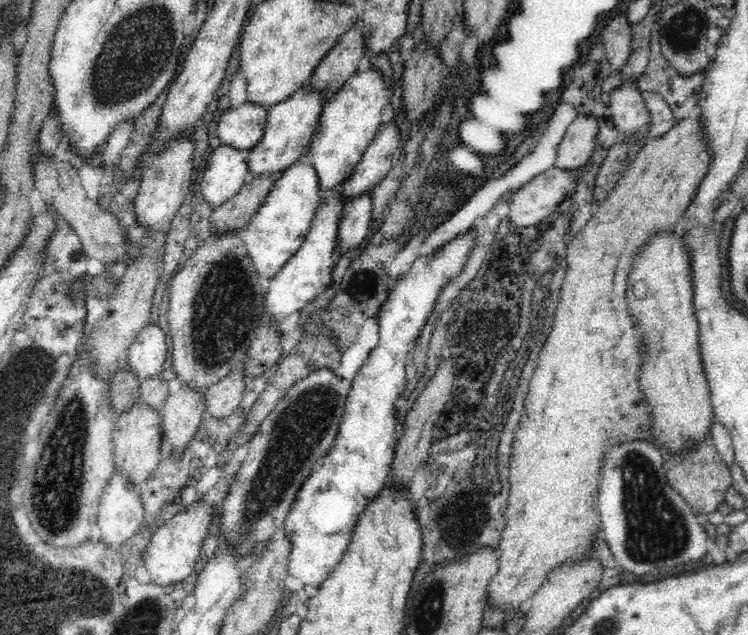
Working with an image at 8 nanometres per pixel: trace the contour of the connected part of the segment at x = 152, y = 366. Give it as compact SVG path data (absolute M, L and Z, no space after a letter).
M146 325L130 345L126 361L130 363L130 369L143 380L157 376L164 369L166 354L168 346L164 330L158 326Z

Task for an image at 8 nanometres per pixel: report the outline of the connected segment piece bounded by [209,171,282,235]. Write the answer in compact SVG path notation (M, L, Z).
M274 171L268 175L260 174L248 178L236 196L214 208L209 217L211 234L244 228L263 205L264 199L273 190L272 185L280 178L280 174L282 171Z

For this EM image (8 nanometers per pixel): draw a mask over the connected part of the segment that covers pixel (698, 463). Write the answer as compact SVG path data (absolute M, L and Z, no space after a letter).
M708 438L708 442L704 442L704 446L700 446L692 458L688 458L688 466L680 466L680 462L663 462L663 467L671 487L690 505L692 513L700 518L718 511L718 506L725 500L725 494L732 484L730 469L722 461L712 438Z

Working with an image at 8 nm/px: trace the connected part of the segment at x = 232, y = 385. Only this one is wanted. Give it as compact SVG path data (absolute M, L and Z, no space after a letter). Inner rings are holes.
M238 364L220 382L209 386L205 393L206 412L214 417L230 415L241 403L248 378L243 374L243 365Z

